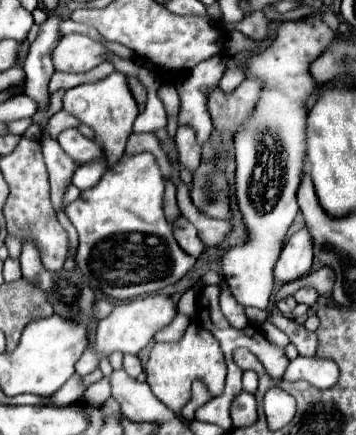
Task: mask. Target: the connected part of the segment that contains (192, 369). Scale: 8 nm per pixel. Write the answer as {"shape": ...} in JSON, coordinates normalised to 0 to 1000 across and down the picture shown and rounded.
{"shape":[[[539,740],[517,772],[500,786],[444,786],[433,791],[421,823],[410,832],[410,864],[416,864],[416,883],[433,901],[433,910],[466,929],[478,943],[506,947],[511,933],[534,920],[534,887],[545,869],[562,869],[579,878],[584,897],[596,901],[596,910],[624,901],[629,887],[629,869],[635,869],[635,837],[629,837],[629,814],[612,795],[612,782],[573,759],[562,745]]]}

